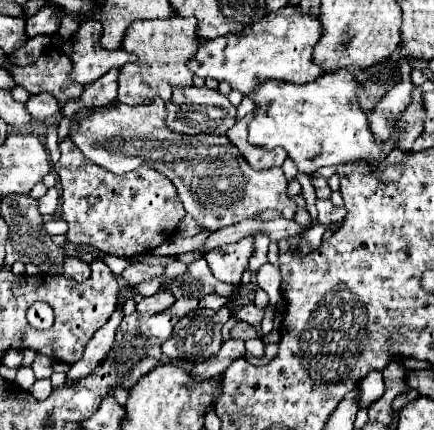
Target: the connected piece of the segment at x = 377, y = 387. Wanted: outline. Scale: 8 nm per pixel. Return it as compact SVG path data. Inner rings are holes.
M374 370L370 372L364 382L360 384L360 408L368 406L370 402L374 402L376 398L380 398L384 394L384 380L382 380L382 372Z

